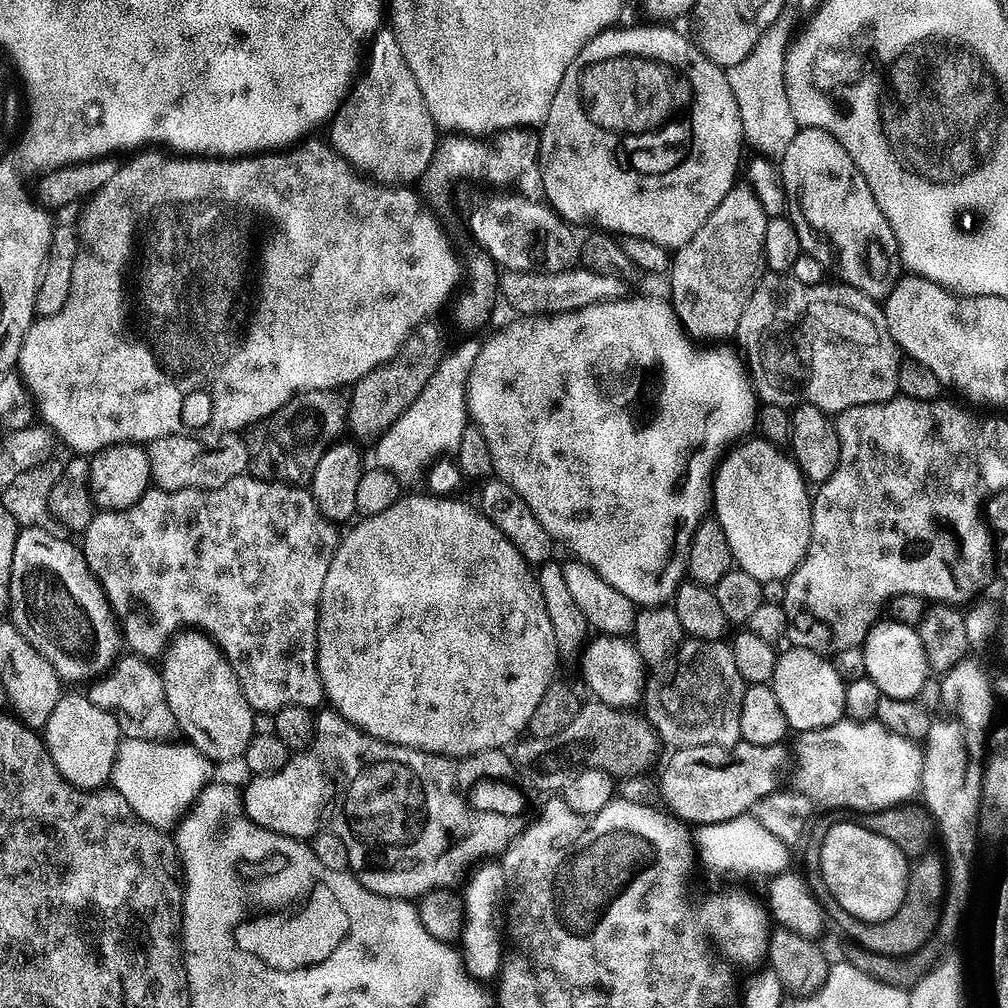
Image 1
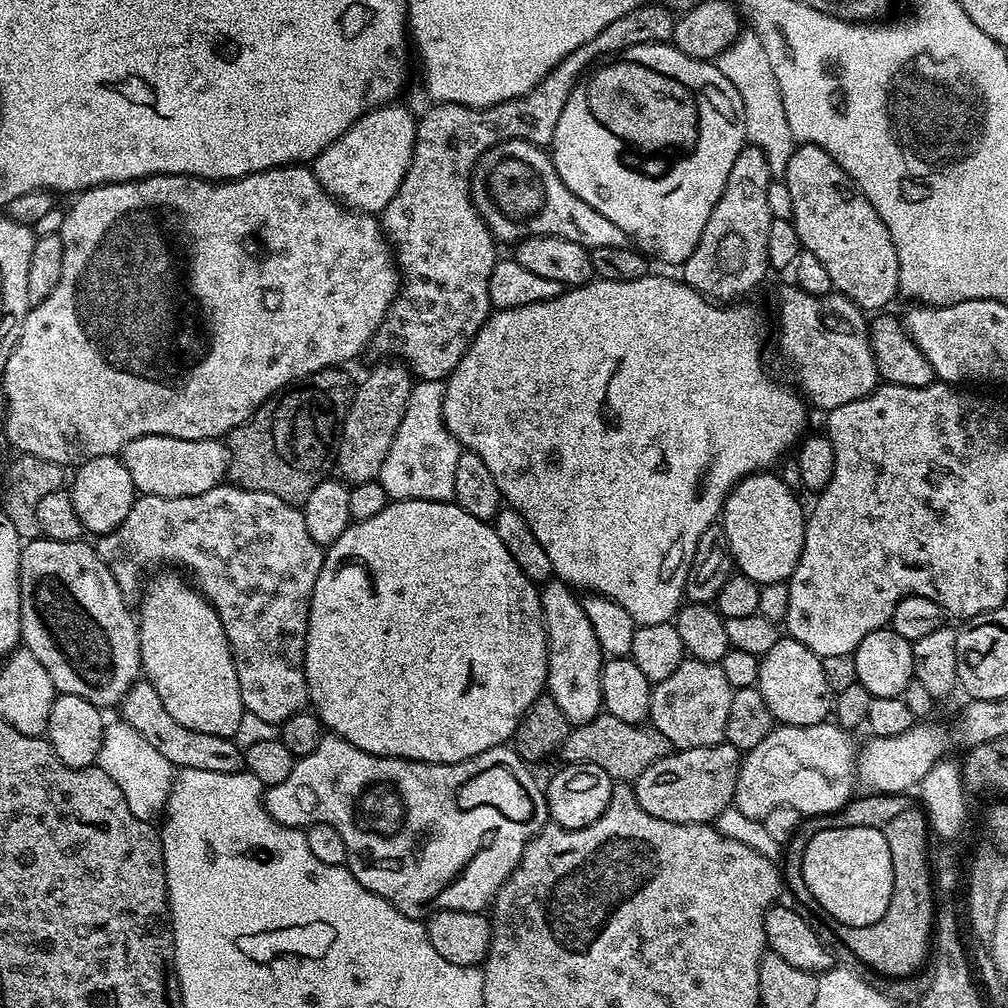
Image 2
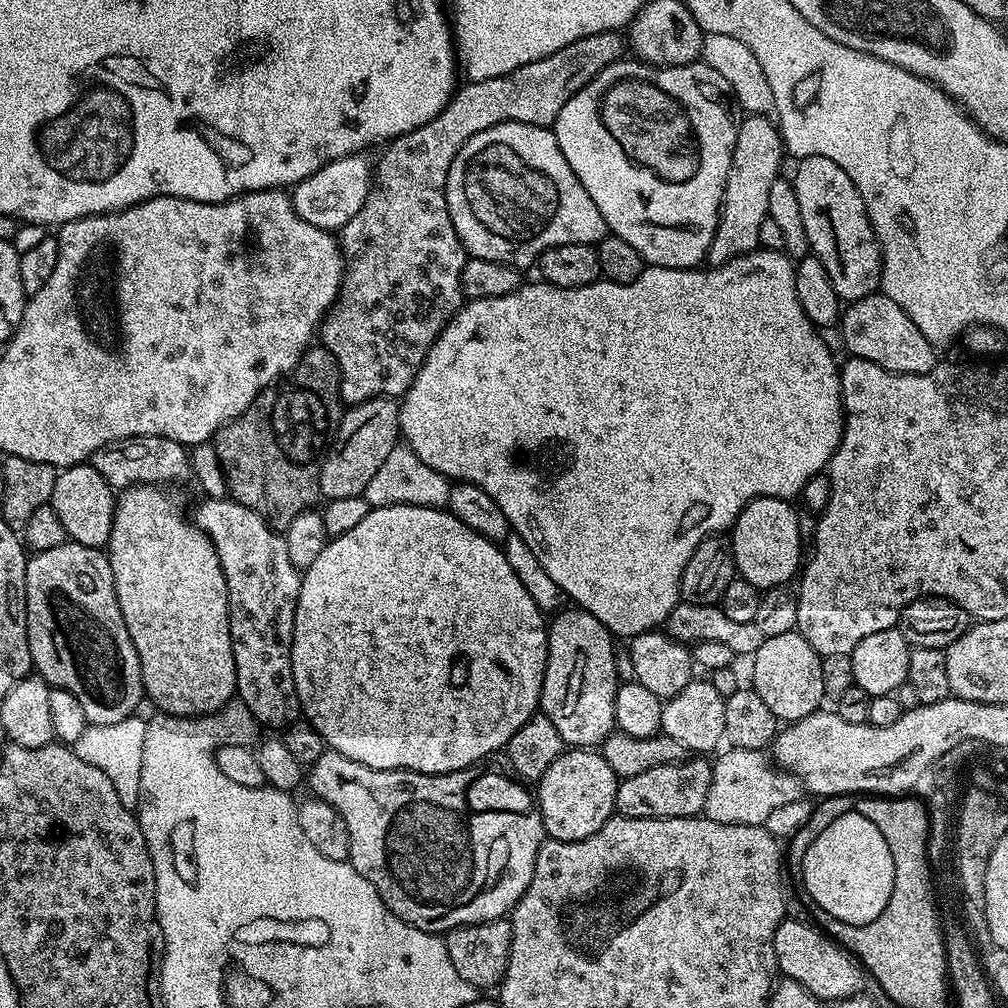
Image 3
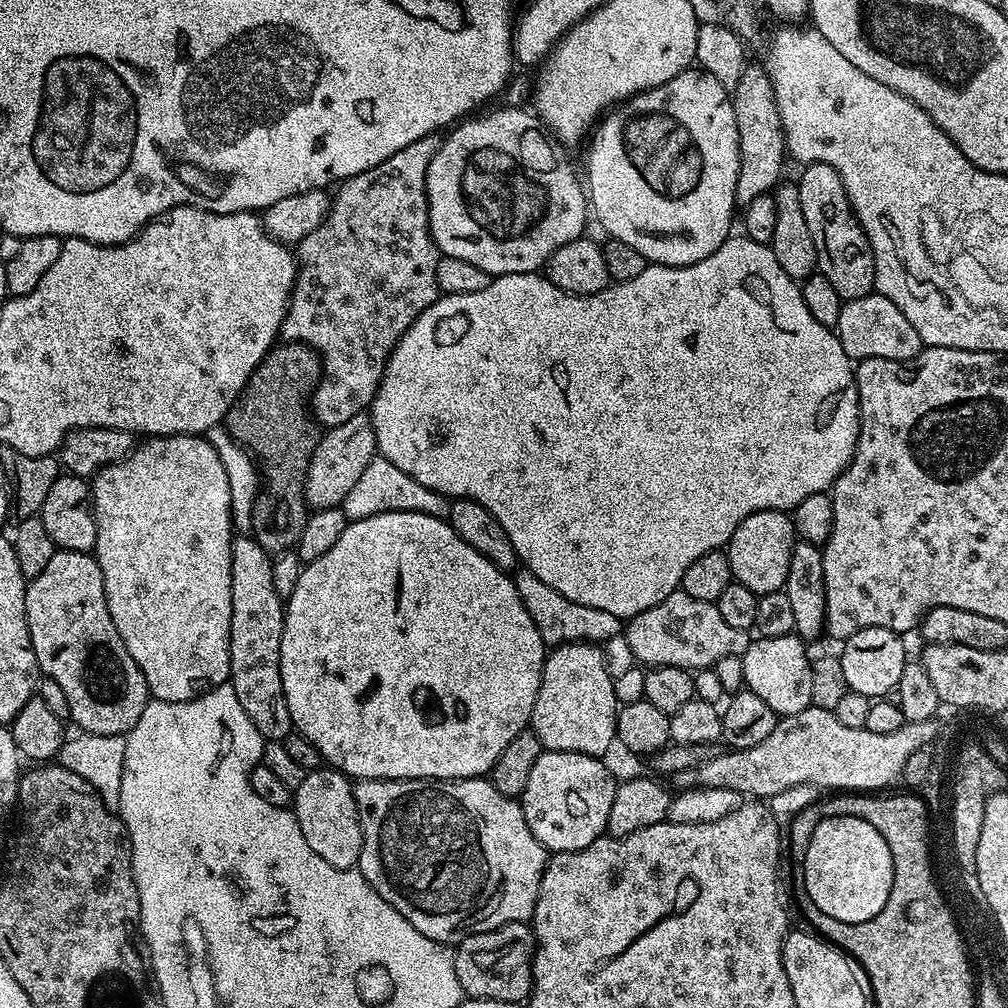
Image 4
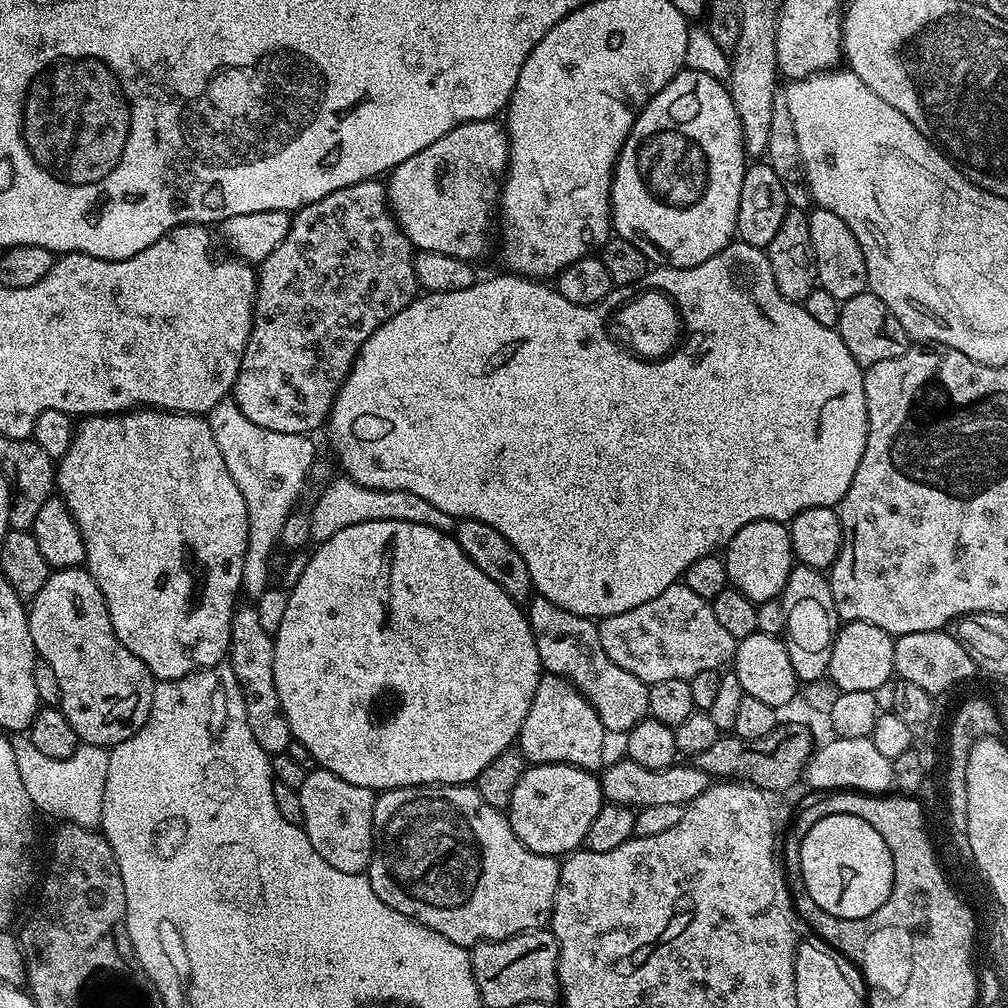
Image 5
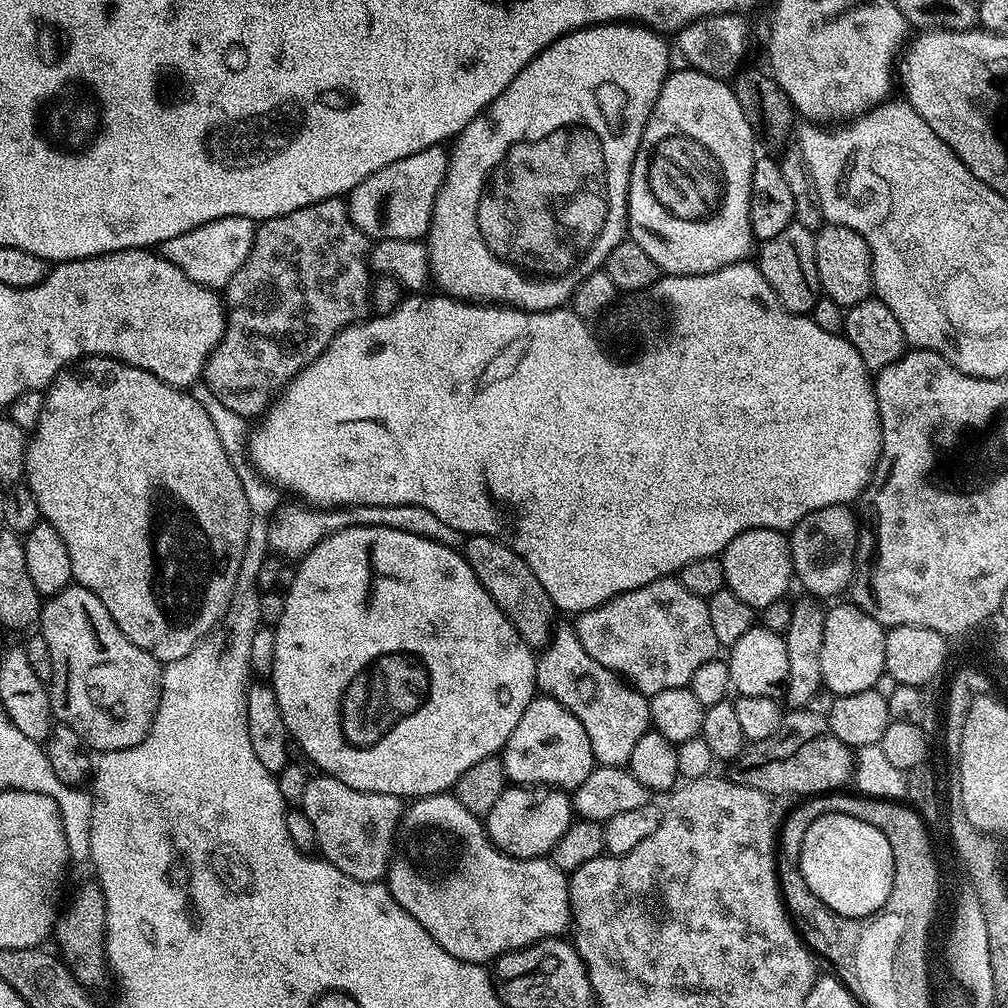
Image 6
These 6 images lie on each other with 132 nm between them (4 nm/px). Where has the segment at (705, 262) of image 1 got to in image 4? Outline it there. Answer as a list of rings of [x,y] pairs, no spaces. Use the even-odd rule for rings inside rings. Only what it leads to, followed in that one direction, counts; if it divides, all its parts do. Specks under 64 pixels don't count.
[[[745,67],[738,86],[731,89],[734,118],[738,122],[738,146],[740,165],[738,166],[737,205],[754,202],[754,198],[767,195],[781,183],[786,161],[784,146],[784,127],[778,110],[772,80],[763,67]]]

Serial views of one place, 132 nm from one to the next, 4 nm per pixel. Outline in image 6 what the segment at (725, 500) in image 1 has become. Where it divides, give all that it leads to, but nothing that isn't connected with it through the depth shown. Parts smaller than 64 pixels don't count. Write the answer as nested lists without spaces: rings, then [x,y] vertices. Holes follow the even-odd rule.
[[[755,528],[738,534],[725,546],[722,553],[724,566],[724,583],[746,606],[761,610],[770,603],[784,600],[788,595],[788,587],[794,584],[794,573],[792,570],[792,546],[789,537],[783,531],[775,528]]]

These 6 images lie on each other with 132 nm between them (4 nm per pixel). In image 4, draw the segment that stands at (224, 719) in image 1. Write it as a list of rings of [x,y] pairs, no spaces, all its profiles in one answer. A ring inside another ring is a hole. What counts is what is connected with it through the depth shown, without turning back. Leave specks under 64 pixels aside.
[[[203,435],[198,436],[153,436],[145,439],[143,443],[132,449],[131,456],[120,460],[117,464],[107,464],[101,472],[97,472],[90,480],[90,495],[92,498],[91,513],[96,517],[96,546],[94,555],[98,566],[102,570],[102,582],[106,590],[106,606],[110,610],[110,618],[114,618],[114,630],[122,638],[126,650],[130,650],[130,658],[142,670],[142,678],[146,678],[148,695],[153,700],[162,702],[186,702],[217,688],[220,684],[229,683],[230,680],[230,618],[232,617],[232,541],[234,539],[234,521],[232,518],[232,503],[230,502],[230,480],[226,478],[226,468],[222,466],[222,458],[218,458],[218,450]]]

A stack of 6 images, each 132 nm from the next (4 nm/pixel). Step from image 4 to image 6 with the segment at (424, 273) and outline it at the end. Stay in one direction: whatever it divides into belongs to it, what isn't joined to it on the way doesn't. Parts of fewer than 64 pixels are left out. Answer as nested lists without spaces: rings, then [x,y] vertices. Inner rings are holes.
[[[333,198],[314,202],[310,206],[294,210],[290,214],[282,214],[263,221],[257,227],[254,246],[250,246],[250,254],[246,254],[246,262],[242,262],[242,266],[238,266],[238,274],[234,274],[234,278],[230,278],[228,283],[224,336],[218,342],[218,346],[213,350],[204,367],[203,383],[207,384],[208,389],[214,394],[214,398],[218,398],[218,402],[222,402],[222,406],[234,410],[234,414],[245,418],[263,417],[292,379],[304,368],[314,363],[342,329],[360,323],[369,315],[368,307],[372,304],[372,279],[374,279],[374,273],[370,267],[369,237],[365,236],[364,231],[352,221],[347,203],[343,199]]]

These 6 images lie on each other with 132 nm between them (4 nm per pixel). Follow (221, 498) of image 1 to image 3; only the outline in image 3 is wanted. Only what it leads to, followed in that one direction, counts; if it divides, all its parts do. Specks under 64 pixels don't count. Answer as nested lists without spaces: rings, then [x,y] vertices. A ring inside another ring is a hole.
[[[231,498],[213,500],[201,499],[196,508],[194,523],[210,538],[222,566],[228,595],[228,617],[230,618],[230,638],[236,663],[236,696],[250,710],[257,725],[283,730],[289,724],[295,724],[301,715],[298,702],[298,690],[292,677],[292,639],[294,638],[294,618],[296,603],[300,593],[301,569],[290,562],[290,553],[286,551],[283,535],[254,510],[242,506]]]

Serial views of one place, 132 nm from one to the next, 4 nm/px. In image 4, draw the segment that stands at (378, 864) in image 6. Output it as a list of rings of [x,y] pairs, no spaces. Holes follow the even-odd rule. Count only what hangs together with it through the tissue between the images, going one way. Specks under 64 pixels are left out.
[[[321,766],[305,772],[302,782],[294,789],[296,821],[305,836],[310,850],[330,862],[338,870],[356,868],[362,854],[362,826],[358,818],[358,806],[352,793],[354,784],[342,772],[331,766]]]

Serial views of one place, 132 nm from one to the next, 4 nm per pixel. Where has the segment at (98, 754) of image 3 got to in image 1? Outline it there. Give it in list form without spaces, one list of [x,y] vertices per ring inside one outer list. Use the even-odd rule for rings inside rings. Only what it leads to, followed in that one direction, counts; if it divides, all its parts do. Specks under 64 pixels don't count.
[[[121,739],[116,762],[112,767],[111,787],[134,810],[142,822],[161,830],[175,829],[188,815],[189,808],[209,783],[209,761],[187,742],[172,744],[162,740]]]

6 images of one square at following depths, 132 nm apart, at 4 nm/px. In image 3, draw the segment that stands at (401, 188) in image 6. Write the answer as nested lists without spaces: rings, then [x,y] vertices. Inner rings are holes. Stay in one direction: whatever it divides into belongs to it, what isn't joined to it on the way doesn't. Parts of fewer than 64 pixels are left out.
[[[502,122],[498,126],[490,126],[490,130],[482,130],[482,134],[474,134],[462,150],[454,158],[450,166],[450,174],[446,178],[446,206],[450,210],[450,222],[454,222],[454,230],[462,242],[465,252],[469,257],[486,262],[498,262],[517,270],[525,270],[539,261],[540,255],[547,249],[554,246],[566,246],[567,244],[590,244],[597,245],[605,236],[609,235],[606,222],[602,214],[598,214],[598,206],[594,206],[594,198],[586,194],[586,190],[580,184],[580,179],[570,170],[570,162],[566,162],[566,154],[558,146],[558,138],[552,128],[534,126],[526,122]]]

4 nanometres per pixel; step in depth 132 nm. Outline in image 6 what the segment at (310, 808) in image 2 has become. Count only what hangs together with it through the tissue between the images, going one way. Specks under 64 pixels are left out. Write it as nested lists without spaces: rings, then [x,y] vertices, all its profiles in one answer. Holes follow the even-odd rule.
[[[455,795],[421,796],[413,799],[409,804],[412,805],[409,808],[407,805],[403,809],[400,822],[396,825],[396,839],[388,861],[386,883],[394,902],[398,902],[398,906],[402,906],[402,910],[406,910],[406,914],[410,914],[410,918],[418,921],[426,930],[426,934],[430,934],[430,938],[434,938],[434,942],[438,942],[438,946],[442,946],[442,950],[454,954],[454,958],[465,960],[468,964],[487,965],[489,962],[495,961],[497,956],[505,956],[507,952],[536,944],[539,940],[563,937],[569,931],[568,876],[557,864],[553,864],[551,859],[519,860],[498,851],[492,845],[492,839],[488,836],[488,829],[484,827],[481,817],[470,814],[470,810],[466,810],[466,806],[462,806],[462,802],[458,802]]]

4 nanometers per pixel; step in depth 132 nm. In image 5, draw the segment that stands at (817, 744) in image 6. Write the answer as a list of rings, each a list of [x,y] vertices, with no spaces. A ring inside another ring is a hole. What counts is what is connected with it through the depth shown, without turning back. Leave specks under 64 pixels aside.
[[[781,723],[766,738],[747,740],[735,734],[721,734],[714,742],[714,746],[702,750],[702,754],[694,757],[695,767],[702,769],[710,778],[723,778],[728,782],[747,782],[754,788],[763,790],[765,793],[784,792],[792,788],[796,783],[801,783],[804,768],[814,751],[812,744],[812,732],[804,724]]]

